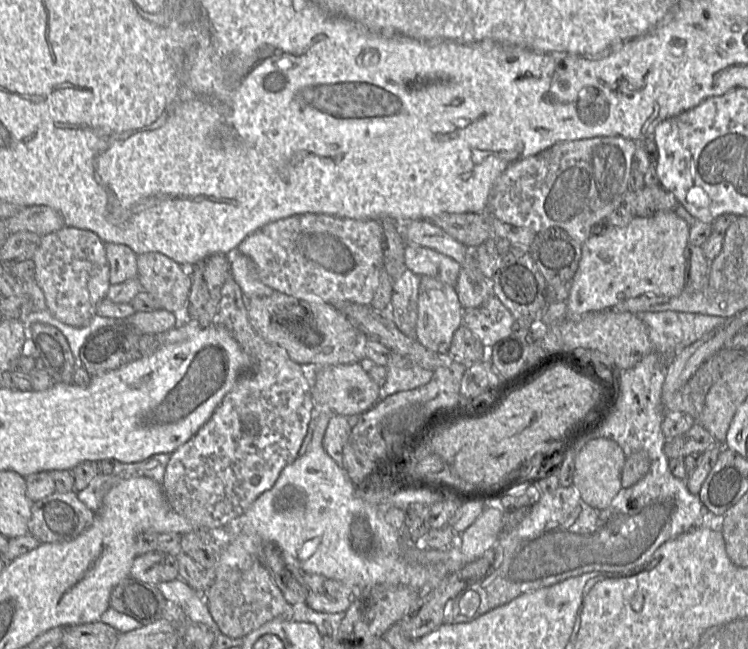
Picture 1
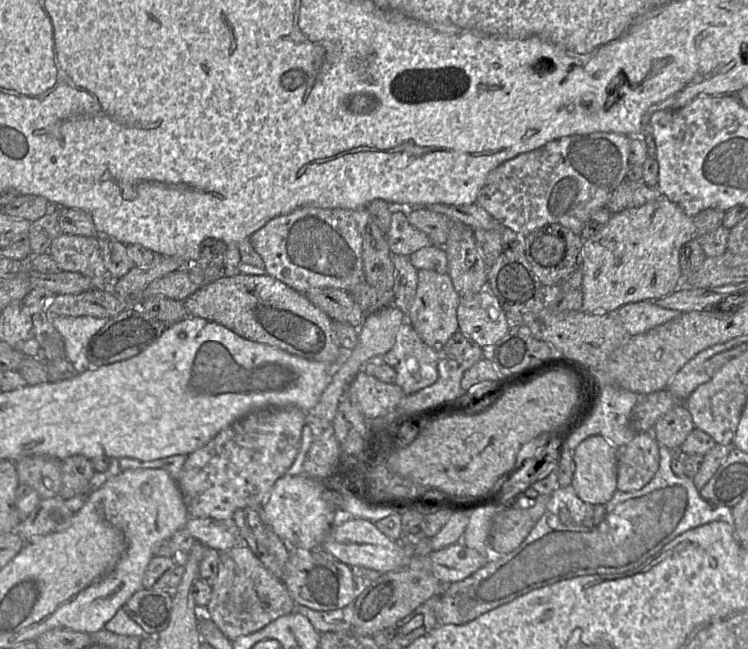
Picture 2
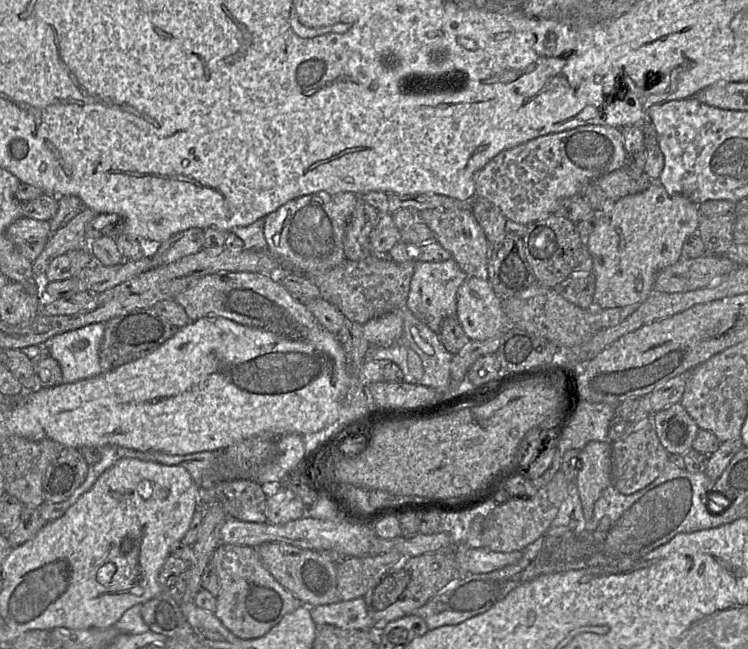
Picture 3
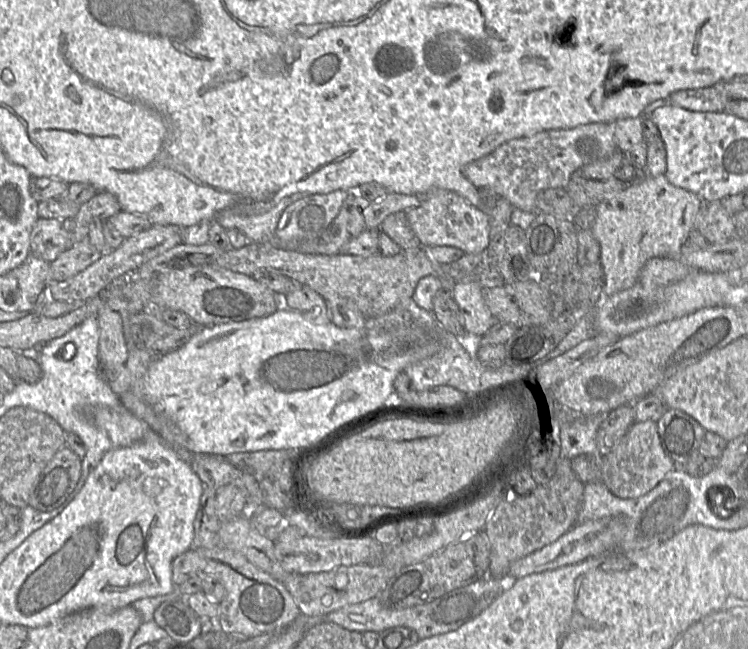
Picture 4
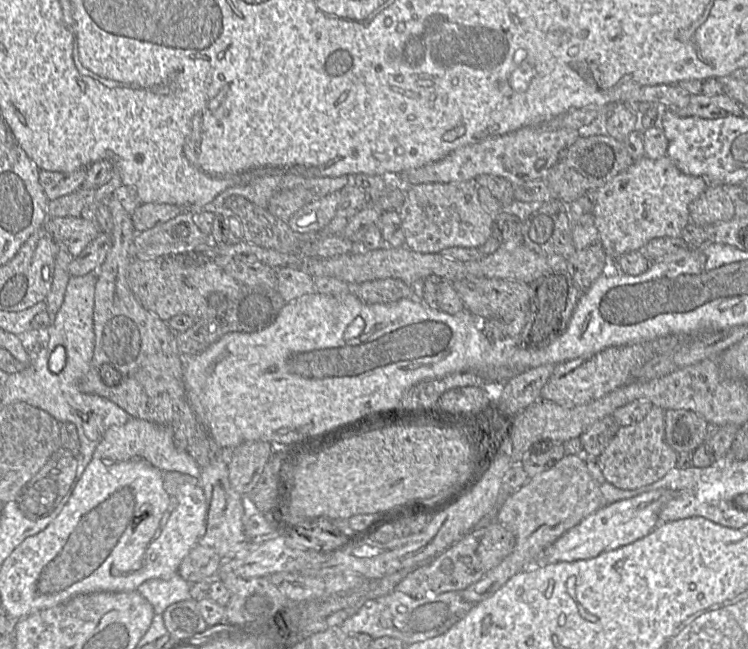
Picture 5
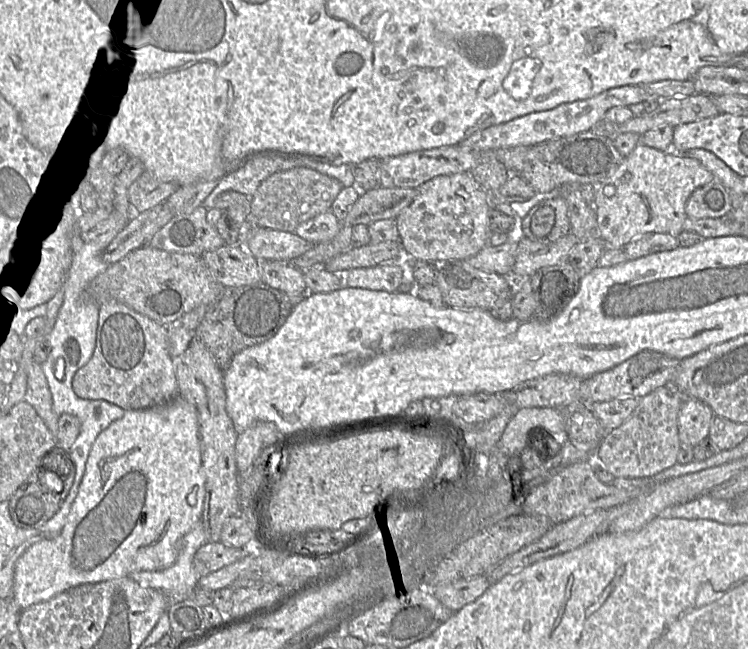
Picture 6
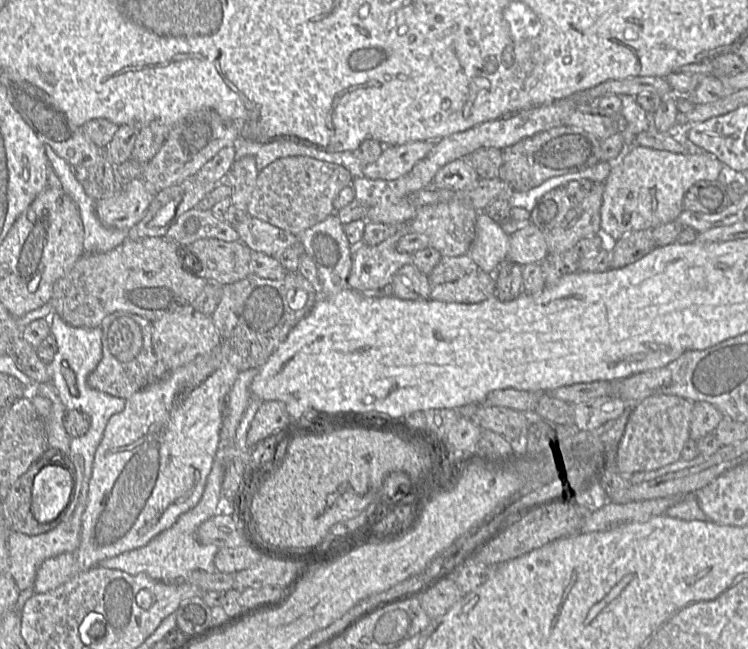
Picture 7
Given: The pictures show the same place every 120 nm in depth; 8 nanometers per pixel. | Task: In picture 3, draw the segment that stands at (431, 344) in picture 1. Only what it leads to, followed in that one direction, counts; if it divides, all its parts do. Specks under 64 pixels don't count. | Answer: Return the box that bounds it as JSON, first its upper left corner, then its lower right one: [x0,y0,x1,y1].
[405,258,467,334]

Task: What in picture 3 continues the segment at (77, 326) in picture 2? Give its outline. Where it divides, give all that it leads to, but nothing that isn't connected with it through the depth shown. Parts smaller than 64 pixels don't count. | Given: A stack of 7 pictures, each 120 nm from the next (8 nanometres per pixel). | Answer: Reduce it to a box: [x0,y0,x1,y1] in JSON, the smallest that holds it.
[48,323,105,384]

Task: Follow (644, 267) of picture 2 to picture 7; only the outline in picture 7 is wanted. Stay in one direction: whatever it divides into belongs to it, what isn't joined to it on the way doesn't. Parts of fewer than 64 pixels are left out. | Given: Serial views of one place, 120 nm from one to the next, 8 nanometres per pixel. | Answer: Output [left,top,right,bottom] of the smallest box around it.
[600,146,726,242]

